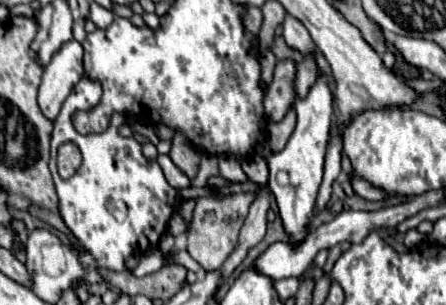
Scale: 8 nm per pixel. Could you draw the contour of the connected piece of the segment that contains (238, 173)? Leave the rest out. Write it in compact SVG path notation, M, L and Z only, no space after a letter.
M221 154L218 157L219 171L222 177L231 182L246 182L247 176L241 167L241 159L232 156Z

